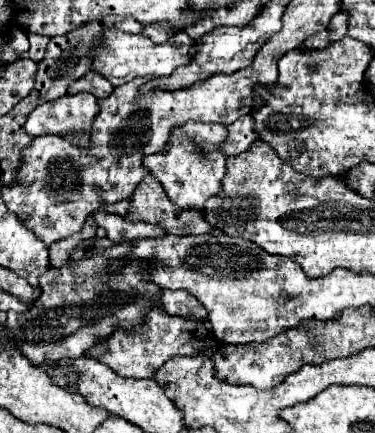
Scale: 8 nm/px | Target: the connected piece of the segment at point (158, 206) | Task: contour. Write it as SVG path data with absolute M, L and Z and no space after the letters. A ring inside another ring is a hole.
M147 176L139 188L135 188L127 220L145 220L151 224L159 224L169 234L187 236L187 234L209 234L211 226L203 218L203 214L195 208L179 208L171 204L163 186L155 176Z

